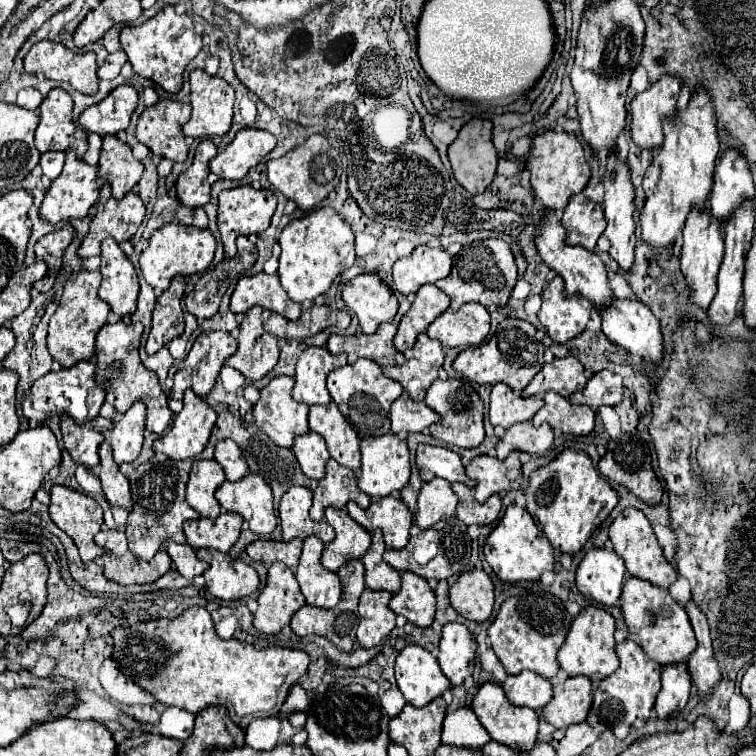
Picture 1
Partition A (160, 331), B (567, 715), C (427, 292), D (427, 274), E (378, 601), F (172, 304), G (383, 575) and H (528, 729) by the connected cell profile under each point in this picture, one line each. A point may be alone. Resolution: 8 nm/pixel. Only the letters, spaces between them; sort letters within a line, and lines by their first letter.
A F
B
C
D
E
G
H

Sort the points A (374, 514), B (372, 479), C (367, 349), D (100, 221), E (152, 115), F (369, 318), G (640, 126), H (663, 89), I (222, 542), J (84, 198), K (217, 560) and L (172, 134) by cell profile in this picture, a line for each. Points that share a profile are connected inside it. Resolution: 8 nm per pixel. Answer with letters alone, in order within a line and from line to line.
A
B
C
D
E L
F
G H
I
J
K

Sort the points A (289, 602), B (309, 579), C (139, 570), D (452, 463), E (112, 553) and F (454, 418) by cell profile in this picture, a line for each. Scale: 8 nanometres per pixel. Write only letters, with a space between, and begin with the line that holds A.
A
B
C E
D
F

